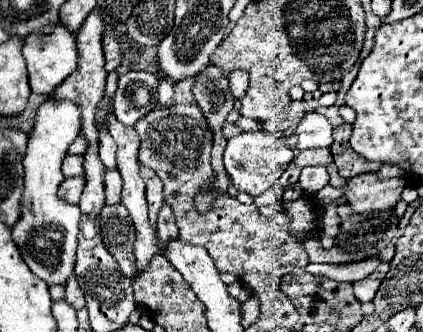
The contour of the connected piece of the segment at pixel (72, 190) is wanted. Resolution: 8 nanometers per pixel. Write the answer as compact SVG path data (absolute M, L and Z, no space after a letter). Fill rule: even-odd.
M82 176L66 178L66 180L60 184L60 188L58 188L58 196L64 198L66 202L70 202L70 204L78 204L80 194L82 194L82 188L84 188Z

